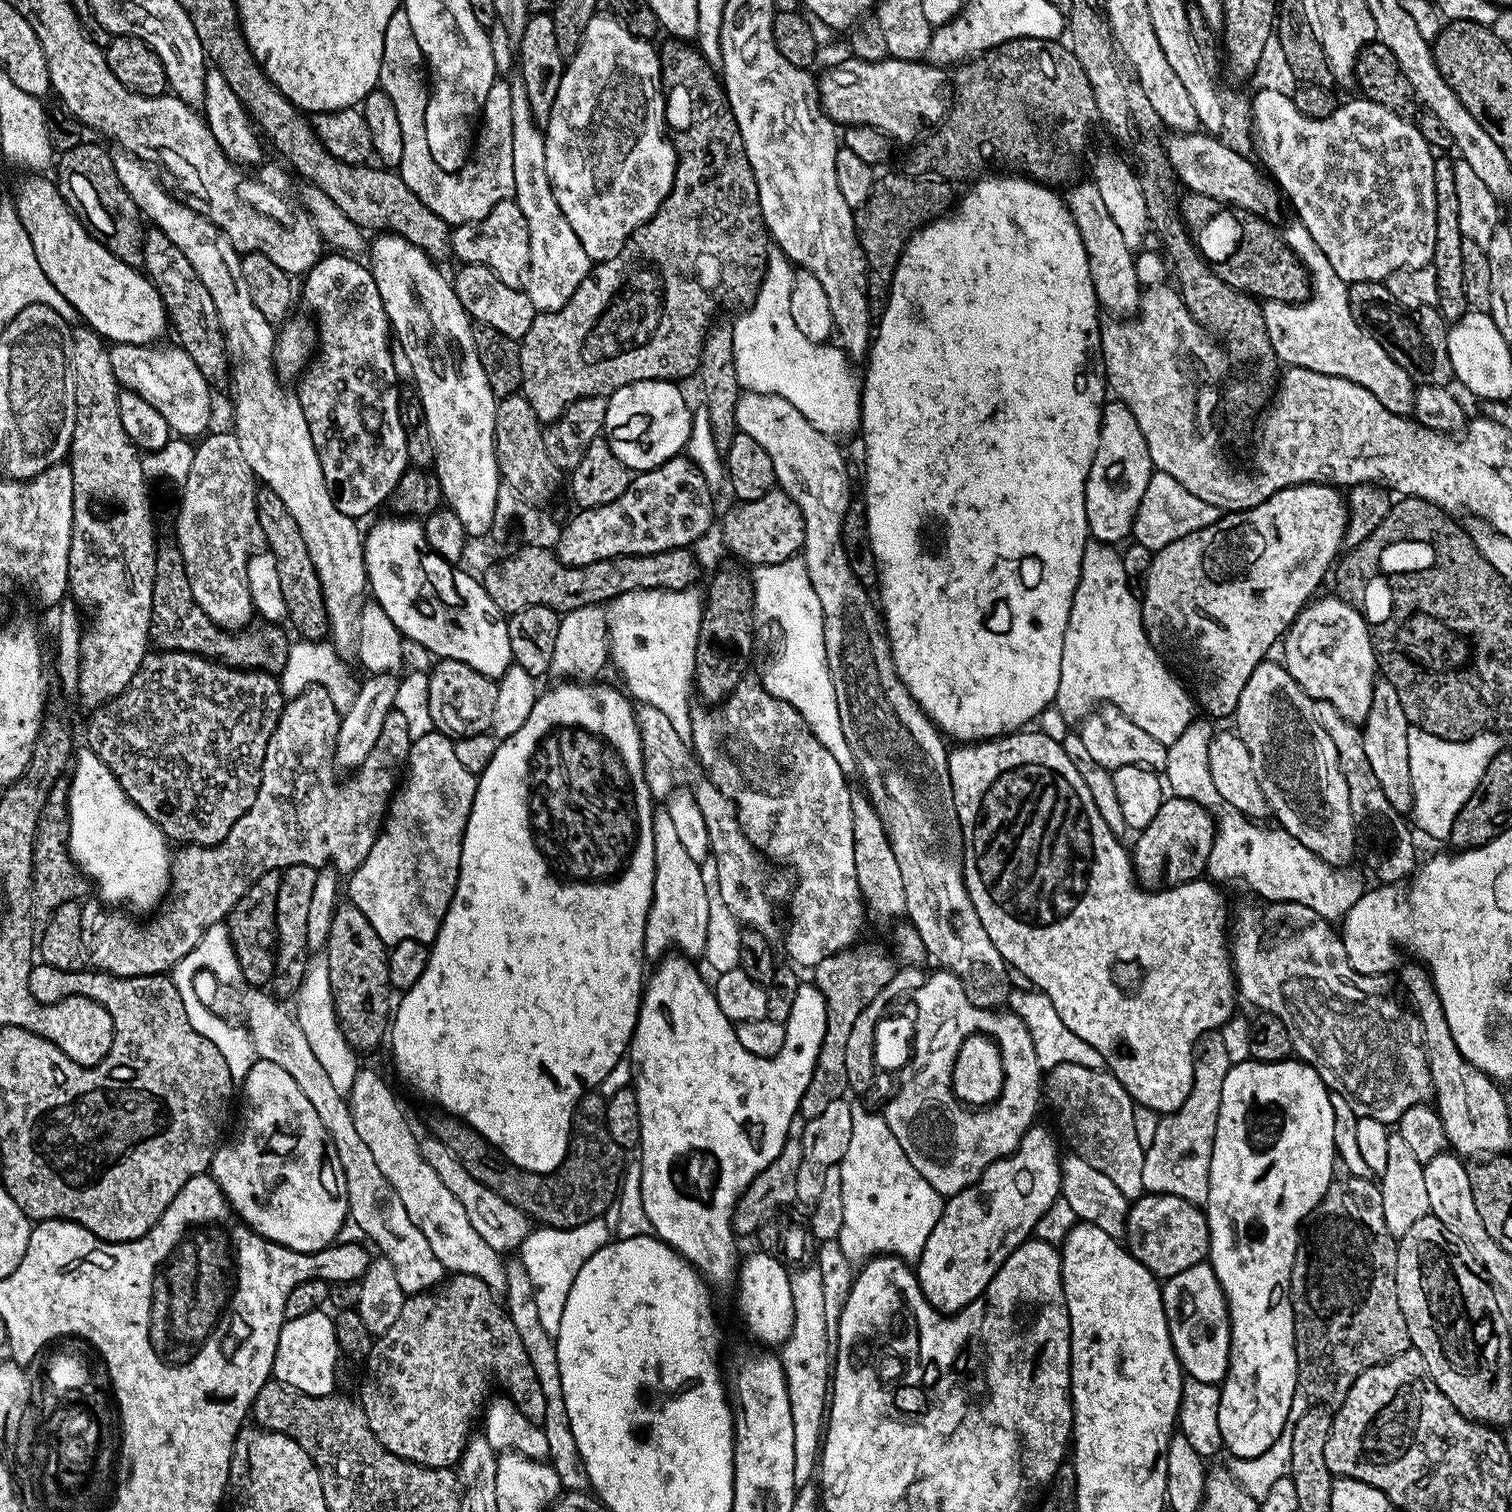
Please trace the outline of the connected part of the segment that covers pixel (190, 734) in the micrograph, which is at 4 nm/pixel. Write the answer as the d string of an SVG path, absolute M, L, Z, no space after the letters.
M156 650L145 656L126 690L89 715L86 744L106 762L125 794L160 826L169 841L210 847L223 842L234 822L256 800L266 746L284 712L286 697L275 675L230 668L200 655L199 651Z

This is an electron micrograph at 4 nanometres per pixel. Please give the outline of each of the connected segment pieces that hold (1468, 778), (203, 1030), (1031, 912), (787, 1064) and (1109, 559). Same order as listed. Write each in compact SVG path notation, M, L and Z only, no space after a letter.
M1409 727L1407 750L1413 798L1410 817L1420 829L1428 834L1438 832L1444 840L1451 837L1458 810L1469 800L1486 766L1501 747L1498 737L1497 733L1479 732L1456 741L1438 738L1418 727Z
M221 922L210 926L202 938L199 939L194 950L190 954L186 954L176 964L176 967L171 970L170 975L174 986L178 990L178 994L182 998L182 1006L186 1006L186 1018L189 1019L190 1026L193 1026L194 1030L202 1034L207 1041L214 1042L214 1046L218 1047L218 1052L226 1060L227 1069L230 1070L233 1081L242 1082L248 1076L254 1061L258 1059L256 1051L253 1048L252 1039L243 1025L232 1025L235 1023L228 1021L225 1017L213 1014L200 1001L198 994L194 990L194 978L199 972L203 971L212 972L219 978L222 984L235 985L241 979L238 958L236 957L236 951L232 945L230 934L228 933L227 923Z
M1017 730L991 740L964 742L953 747L948 753L948 769L954 794L954 806L960 819L960 828L964 831L964 885L970 894L970 902L974 902L974 910L978 910L978 918L990 934L990 942L1002 954L1009 969L1021 972L1029 980L1031 987L1037 992L1044 992L1050 1002L1054 1002L1054 1010L1058 1010L1058 1018L1082 1038L1082 1042L1090 1042L1098 1054L1102 1054L1107 1071L1111 1072L1118 1082L1128 1091L1129 1096L1141 1109L1151 1110L1154 1102L1162 1098L1187 1098L1190 1094L1190 1042L1196 1041L1203 1032L1223 1029L1224 1023L1232 1016L1238 1001L1238 989L1234 975L1234 965L1230 955L1230 908L1224 905L1224 896L1215 883L1201 878L1179 884L1173 888L1145 890L1140 887L1132 867L1129 849L1119 844L1117 833L1106 826L1102 814L1098 814L1098 806L1094 806L1094 798L1090 798L1090 790L1086 790L1086 782L1082 774L1066 758L1063 743L1056 736L1047 736L1039 730Z
M669 954L655 965L656 973L649 975L646 980L646 987L642 992L640 1001L640 1013L636 1019L636 1029L632 1035L631 1045L626 1053L627 1059L632 1065L634 1073L634 1087L638 1098L638 1114L642 1114L642 1138L638 1149L638 1163L640 1166L640 1193L642 1194L642 1210L646 1210L646 1218L650 1218L652 1232L657 1240L664 1243L681 1256L692 1263L696 1271L704 1277L705 1281L713 1289L731 1289L738 1280L738 1259L736 1260L736 1240L738 1232L734 1227L734 1217L736 1216L736 1203L740 1200L740 1195L750 1186L752 1179L782 1150L782 1146L790 1138L788 1132L792 1128L792 1119L797 1119L802 1094L806 1094L806 1088L810 1086L810 1078L814 1074L814 1066L818 1062L818 1054L822 1046L822 1038L826 1038L826 1018L828 1010L824 995L820 993L815 983L801 983L794 1000L792 1016L786 1021L786 1042L777 1056L759 1056L750 1054L742 1042L738 1042L736 1029L732 1021L722 1014L722 1006L718 1006L718 998L713 985L708 984L700 977L700 972L695 968L693 961L683 954Z
M1099 542L1084 549L1080 563L1080 581L1072 599L1070 618L1062 642L1062 670L1058 678L1058 690L1054 707L1061 717L1068 720L1083 717L1093 706L1101 702L1120 708L1146 734L1158 738L1166 746L1171 745L1186 730L1194 717L1194 700L1189 689L1175 675L1168 673L1168 668L1156 657L1152 649L1149 633L1144 631L1142 604L1132 593L1130 577L1123 568L1121 553L1115 547Z

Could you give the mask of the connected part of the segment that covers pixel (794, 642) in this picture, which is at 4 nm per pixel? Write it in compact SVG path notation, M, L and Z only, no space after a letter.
M803 559L783 560L780 564L761 564L750 576L754 612L757 617L769 620L780 631L780 637L764 664L762 683L771 696L785 700L811 730L834 754L838 766L845 770L855 769L856 760L842 734L842 718L838 718L838 698L834 694L834 682L828 669L826 642L824 641L824 619L822 602L814 594L810 574Z

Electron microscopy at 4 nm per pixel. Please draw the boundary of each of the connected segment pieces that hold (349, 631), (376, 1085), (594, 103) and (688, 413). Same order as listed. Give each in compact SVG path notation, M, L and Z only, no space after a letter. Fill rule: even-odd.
M116 150L112 152L112 161L114 162L114 170L118 174L118 182L122 182L122 186L126 190L126 194L130 194L130 198L134 198L134 202L140 207L141 213L151 223L162 230L162 234L166 234L166 238L170 238L170 242L174 242L174 246L178 246L178 250L182 250L182 254L186 254L186 259L190 261L190 266L194 266L194 270L198 270L198 278L202 278L202 286L206 286L206 290L210 290L210 298L214 298L214 306L218 306L218 316L222 322L222 330L224 331L224 341L228 347L228 359L230 364L230 381L232 380L232 408L236 411L236 426L234 426L234 433L238 438L238 443L242 446L243 457L246 458L246 463L250 466L257 481L263 487L274 490L274 494L278 494L278 498L282 498L286 510L290 510L290 515L294 517L294 522L298 522L298 530L302 530L302 538L306 538L306 550L310 550L310 558L314 562L314 570L318 574L318 582L324 591L324 605L327 610L329 639L331 644L335 647L336 651L341 655L351 655L357 646L357 638L359 627L361 626L361 605L364 602L364 597L361 595L367 591L368 572L364 569L364 536L362 535L362 528L360 528L353 517L342 514L342 510L338 510L338 506L334 506L334 498L328 492L326 486L326 478L322 470L322 462L318 458L318 450L314 450L314 438L310 438L310 426L306 422L306 414L302 410L299 399L295 395L292 396L287 392L285 385L278 379L276 365L276 337L278 335L277 329L266 318L262 318L262 313L258 311L258 306L254 306L254 298L250 298L250 286L248 280L242 278L242 266L240 265L241 253L236 251L236 247L230 242L230 238L222 231L217 224L213 224L207 216L196 211L191 203L185 202L183 199L177 198L171 191L167 192L166 189L160 185L161 177L155 176L153 169L144 161L139 160L137 156L131 156L126 151Z
M361 1067L346 1099L362 1142L366 1142L370 1154L374 1154L374 1162L378 1170L382 1170L386 1182L394 1186L394 1194L402 1198L402 1206L406 1206L406 1214L410 1214L410 1222L414 1222L414 1226L426 1234L426 1242L430 1242L430 1250L434 1250L438 1262L442 1262L449 1273L461 1272L482 1278L482 1282L486 1282L493 1292L503 1293L506 1286L505 1257L486 1246L478 1230L470 1226L470 1217L462 1207L462 1202L450 1194L442 1178L438 1178L438 1174L431 1169L430 1162L422 1158L420 1140L412 1133L404 1117L404 1108L396 1101L391 1086L374 1069Z
M598 14L590 18L590 26L586 26L583 38L580 39L578 50L567 61L562 74L562 86L558 86L558 98L554 98L554 110L550 110L550 122L544 132L544 145L546 146L546 174L550 178L550 186L566 222L570 222L570 230L578 234L578 242L582 242L582 250L586 250L593 262L609 260L622 250L628 241L628 235L638 226L642 226L662 206L662 202L672 193L672 184L676 180L676 145L673 144L670 129L665 123L665 88L661 84L660 54L647 40L630 34L630 30L615 16L611 14ZM616 144L642 144L640 152L634 158L624 160L616 158Z
M643 380L622 386L607 397L608 409L603 435L610 450L614 450L614 458L618 458L618 462L622 462L633 473L648 472L662 466L667 460L681 455L687 449L692 430L693 409L684 401L683 394L676 387L670 380Z

